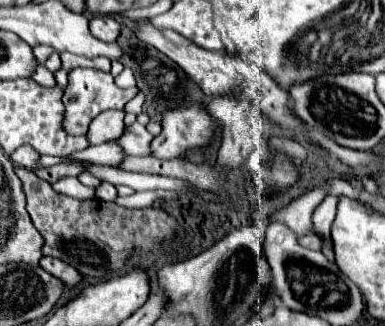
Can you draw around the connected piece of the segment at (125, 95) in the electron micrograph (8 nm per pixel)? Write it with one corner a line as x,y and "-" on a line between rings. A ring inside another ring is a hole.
74,68
74,70
70,70
68,86
64,88
64,96
62,96
62,102
66,106
62,128
64,128
64,132
70,132
72,136
86,134
88,132
88,124
90,124
90,120
94,116
98,116
102,110
108,110
108,108
124,110
124,104
130,98
134,98
136,94
138,94
136,86
118,88
114,84
114,78
112,78
110,72
102,72
102,70
96,70
96,68

